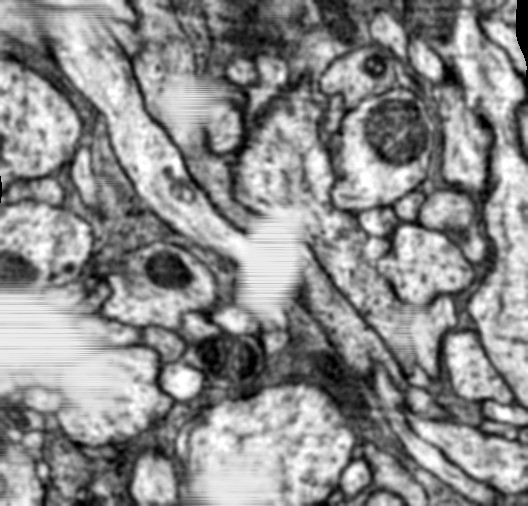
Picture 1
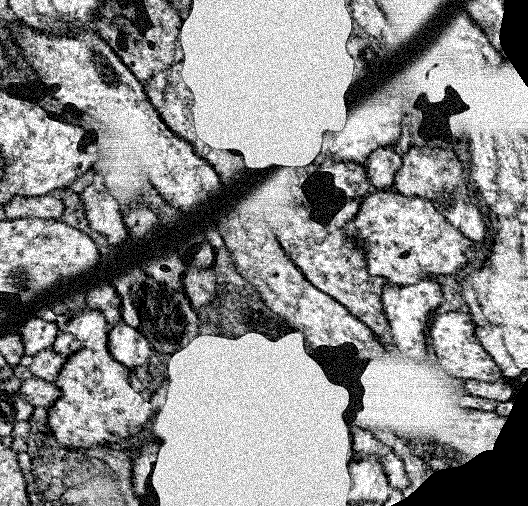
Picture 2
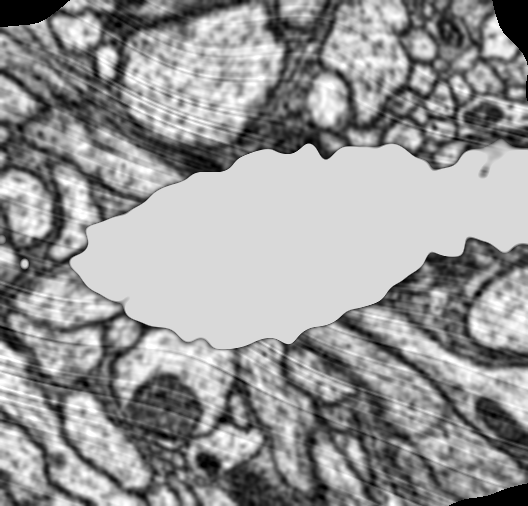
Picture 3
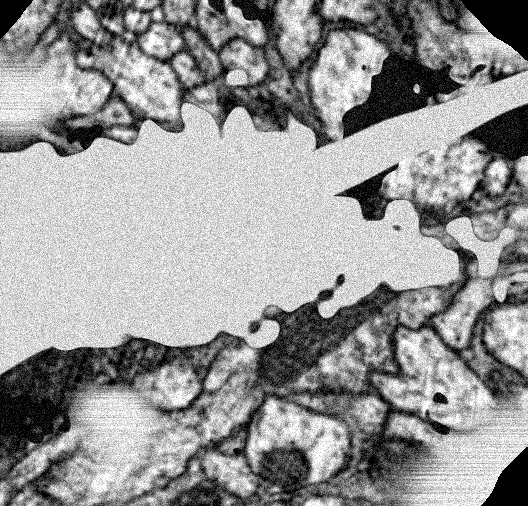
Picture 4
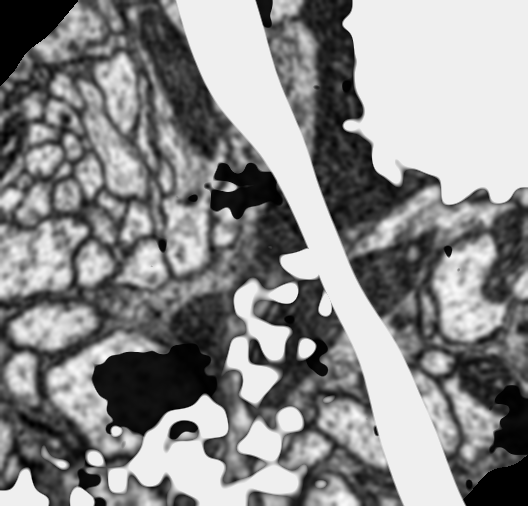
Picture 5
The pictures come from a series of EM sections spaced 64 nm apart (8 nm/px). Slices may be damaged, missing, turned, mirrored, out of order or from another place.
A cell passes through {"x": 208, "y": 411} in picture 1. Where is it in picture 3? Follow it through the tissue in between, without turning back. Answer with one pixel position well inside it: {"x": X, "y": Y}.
{"x": 194, "y": 81}

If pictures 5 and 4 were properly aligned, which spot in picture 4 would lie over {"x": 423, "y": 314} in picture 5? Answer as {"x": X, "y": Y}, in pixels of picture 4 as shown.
{"x": 315, "y": 403}

